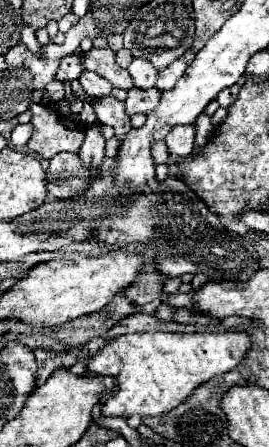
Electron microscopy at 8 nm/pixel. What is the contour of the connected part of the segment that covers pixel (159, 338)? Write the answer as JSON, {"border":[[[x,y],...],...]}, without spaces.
{"border":[[[126,333],[110,339],[98,353],[86,361],[86,369],[94,375],[110,375],[116,379],[118,393],[102,405],[106,417],[160,415],[180,405],[200,383],[214,375],[234,369],[246,351],[250,337],[246,333]]]}

